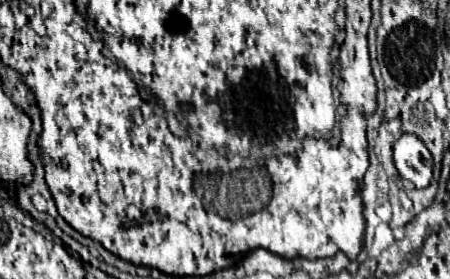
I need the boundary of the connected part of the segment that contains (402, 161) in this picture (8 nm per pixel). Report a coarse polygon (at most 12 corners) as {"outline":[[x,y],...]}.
{"outline":[[416,135],[396,139],[394,167],[418,189],[430,185],[432,157]]}

